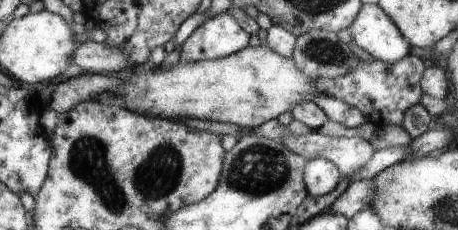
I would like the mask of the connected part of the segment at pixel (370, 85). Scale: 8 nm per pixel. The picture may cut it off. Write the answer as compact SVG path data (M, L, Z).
M413 55L395 63L385 63L375 58L371 62L359 60L357 66L345 76L317 78L318 91L319 94L339 99L357 108L366 121L379 128L385 125L403 127L406 125L407 113L421 102L424 93L422 78L426 70L423 59Z

